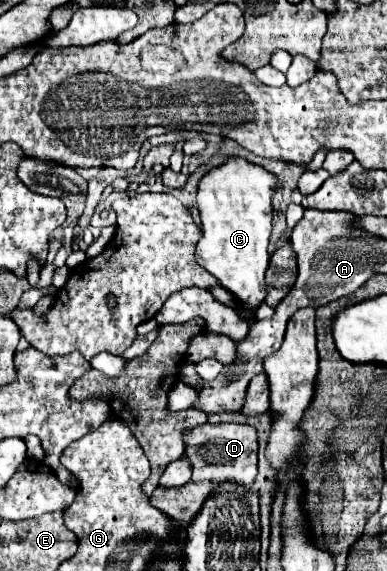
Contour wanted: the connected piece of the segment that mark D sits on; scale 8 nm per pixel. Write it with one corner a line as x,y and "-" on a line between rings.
206,423
184,433
186,455
192,461
192,481
212,481
218,483
224,477
240,481
242,485
252,485
258,473
258,433
250,425
236,423

